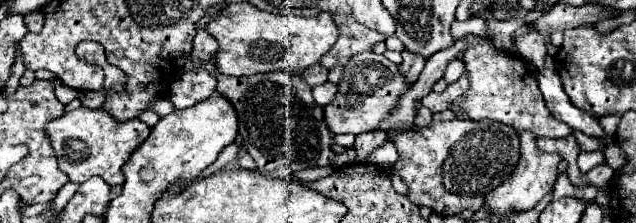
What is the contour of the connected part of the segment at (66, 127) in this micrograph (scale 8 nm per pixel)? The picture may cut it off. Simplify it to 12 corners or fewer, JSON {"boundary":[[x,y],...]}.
{"boundary":[[105,108],[47,124],[71,182],[123,184],[123,164],[149,136]]}

